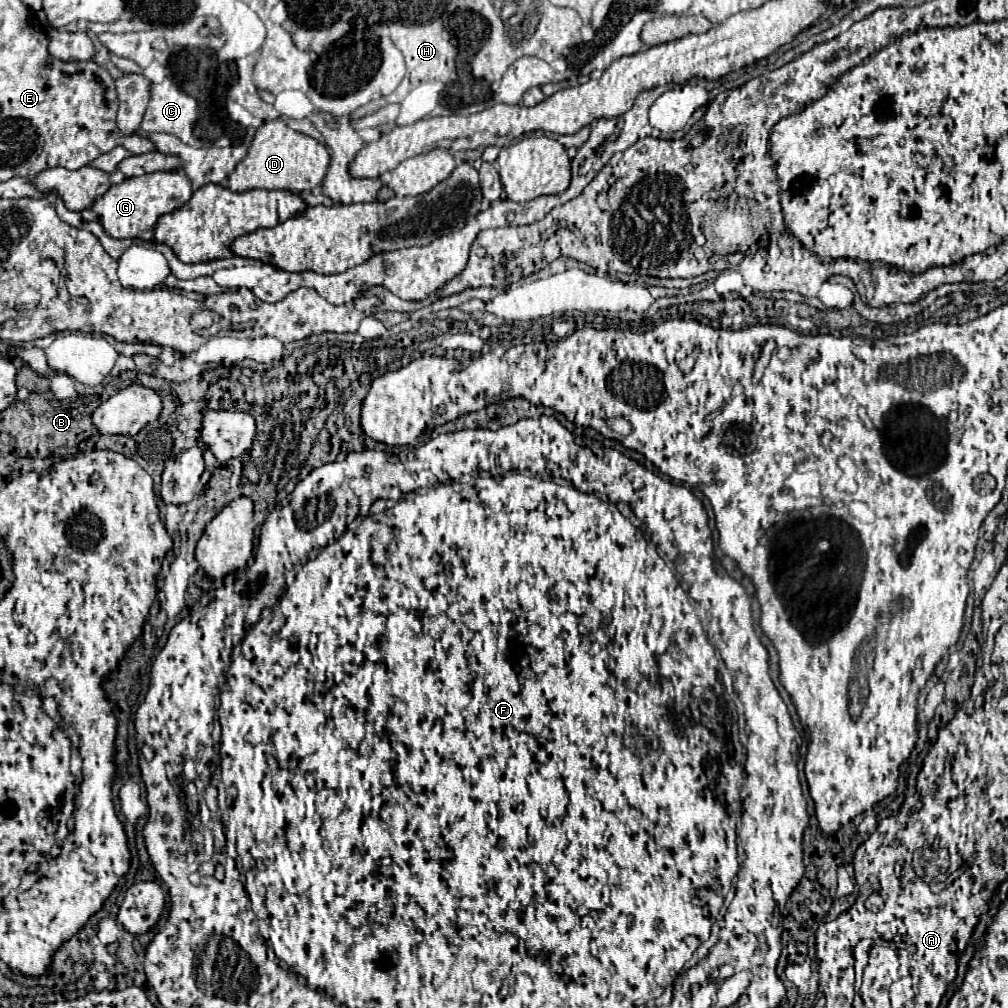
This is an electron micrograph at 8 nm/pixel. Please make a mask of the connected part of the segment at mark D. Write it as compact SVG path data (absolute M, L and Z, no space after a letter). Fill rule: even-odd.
M282 120L264 122L248 148L246 158L228 176L228 188L232 192L246 192L254 188L264 190L292 190L308 192L322 184L330 166L330 154L316 138L288 128Z

